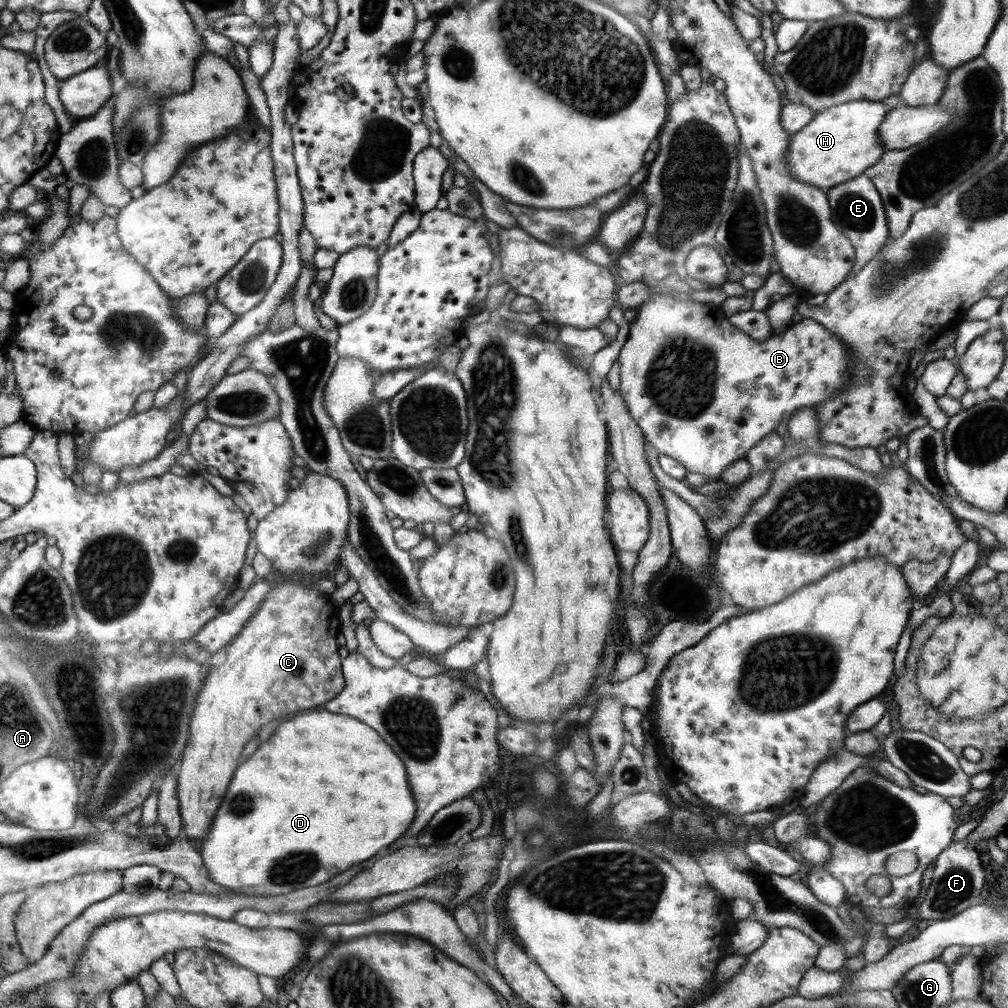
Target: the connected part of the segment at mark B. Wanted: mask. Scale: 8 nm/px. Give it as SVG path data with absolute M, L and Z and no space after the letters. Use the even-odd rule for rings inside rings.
M656 295L652 300L648 300L648 302L644 302L639 307L635 308L636 316L634 321L629 324L629 335L628 338L625 340L625 343L622 345L621 351L619 352L619 357L617 358L619 365L620 365L620 392L619 394L622 396L622 399L625 400L626 407L628 408L628 412L633 420L636 422L637 426L640 428L644 438L648 441L654 448L655 451L659 455L664 455L668 458L674 458L674 461L680 462L684 468L686 468L687 472L690 473L698 473L704 474L704 476L718 476L718 481L720 481L719 476L722 475L722 472L728 468L728 466L732 465L732 462L736 462L738 460L742 460L746 458L746 453L757 444L757 442L762 441L762 438L765 438L770 432L774 432L776 428L780 425L783 421L789 421L792 417L792 414L796 410L799 410L803 407L810 407L815 408L818 404L822 404L824 402L828 402L828 399L834 399L834 396L838 396L838 394L842 394L844 389L849 387L851 383L851 378L853 374L851 374L851 366L853 365L853 360L851 360L851 350L845 345L845 342L842 342L835 334L832 334L829 330L826 330L826 327L822 326L819 322L816 322L813 318L803 318L798 323L793 323L786 332L782 334L773 334L770 338L763 340L762 342L758 342L753 338L750 338L749 334L744 334L741 330L738 330L738 327L730 324L730 321L727 319L727 316L722 313L721 306L716 304L706 304L696 301L685 301L685 300L678 300L668 295ZM746 382L750 382L752 386L754 386L751 390L742 391L738 386L740 384L746 384Z

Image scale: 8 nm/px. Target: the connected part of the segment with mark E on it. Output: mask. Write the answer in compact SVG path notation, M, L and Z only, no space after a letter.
M864 174L833 186L828 190L827 198L833 213L834 226L850 239L855 250L855 265L848 278L854 276L887 243L889 238L887 216L875 184Z

